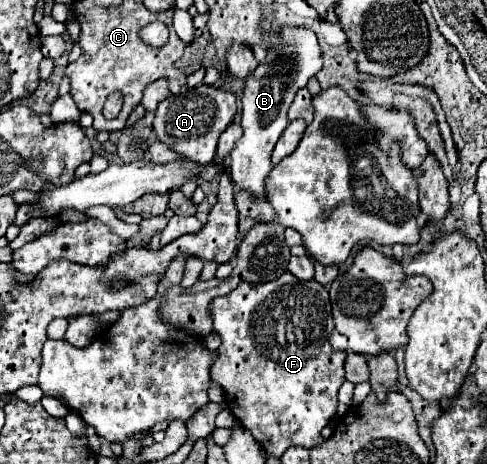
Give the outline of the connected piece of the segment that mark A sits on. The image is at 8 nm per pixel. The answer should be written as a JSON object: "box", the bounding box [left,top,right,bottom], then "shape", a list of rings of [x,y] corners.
{"box":[153,84,237,164],"shape":[[[201,84],[197,88],[191,88],[185,96],[165,98],[155,112],[153,130],[159,138],[159,142],[169,146],[173,152],[177,152],[189,160],[195,160],[199,164],[207,164],[215,158],[217,140],[219,140],[221,132],[233,122],[235,112],[237,112],[237,104],[235,104],[235,96],[231,92]]]}

